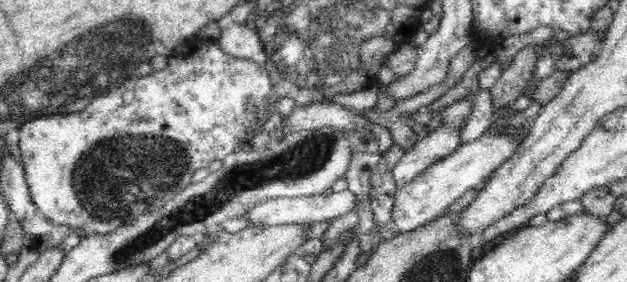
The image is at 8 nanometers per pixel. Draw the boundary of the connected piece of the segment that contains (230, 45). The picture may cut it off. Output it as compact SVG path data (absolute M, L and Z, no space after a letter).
M226 19L223 22L219 45L223 53L239 59L251 59L257 63L266 63L267 54L261 42L259 26L251 29L244 24L235 24Z

